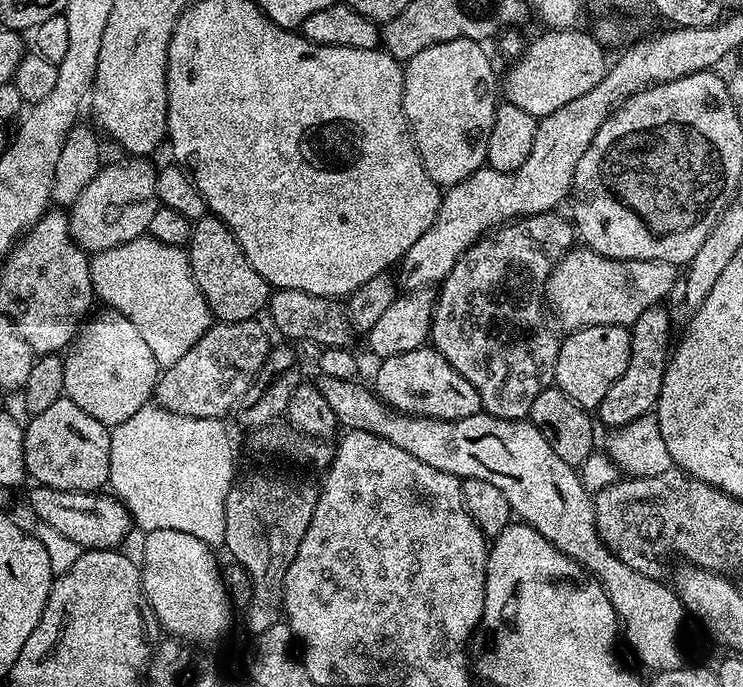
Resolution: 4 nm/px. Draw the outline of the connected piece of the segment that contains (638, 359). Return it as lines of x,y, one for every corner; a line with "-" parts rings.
657,306
646,310
641,317
630,325
632,333
630,338
630,362
626,362
626,370
622,370
622,378
618,378
618,382
614,382
614,386
610,386
610,390
606,390
606,398
602,398
602,402
594,409
598,420
598,415
600,415
601,422
605,424
605,429
621,428
630,422
634,422
634,418
642,418
655,409
658,394
662,390
664,371
668,368
670,347
674,342
674,336
672,340
672,320
668,317
666,309
667,307

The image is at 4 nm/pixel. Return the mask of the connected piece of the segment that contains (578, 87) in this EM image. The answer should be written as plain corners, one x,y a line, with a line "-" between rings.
579,27
553,28
544,30
537,40
529,39
521,56
515,57
508,68
508,73
502,76
502,96
505,101
534,117
554,114
554,110
566,106
566,102
574,102
574,98
582,98
582,94
594,90
598,82
607,74
610,67
609,57
604,57
605,45
591,31
580,32

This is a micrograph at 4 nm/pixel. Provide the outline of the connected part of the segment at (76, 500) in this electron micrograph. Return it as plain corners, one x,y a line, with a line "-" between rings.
32,486
28,492
28,504
32,507
32,512
37,517
39,523
50,526
50,530
58,530
58,534
63,534
65,538
70,538
81,550
89,548
114,548
119,549
120,544
128,536
128,531
133,531
132,515
128,512
128,507
117,500
111,494
98,492
71,492
70,490
54,490
43,486

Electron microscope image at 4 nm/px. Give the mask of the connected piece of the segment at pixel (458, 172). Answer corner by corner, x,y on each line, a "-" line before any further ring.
454,38
450,42
426,46
426,50
414,54
414,58
410,58
403,65
404,118
408,122
408,130
412,134
416,152
426,174
430,174
432,181
444,190
470,178
470,174
485,167
488,159
490,130
494,130
494,114
498,103
498,72
496,76
495,70
492,69
492,60
484,47
485,45
478,40

